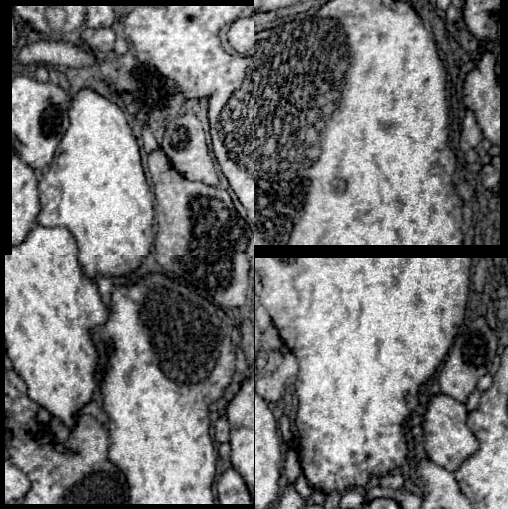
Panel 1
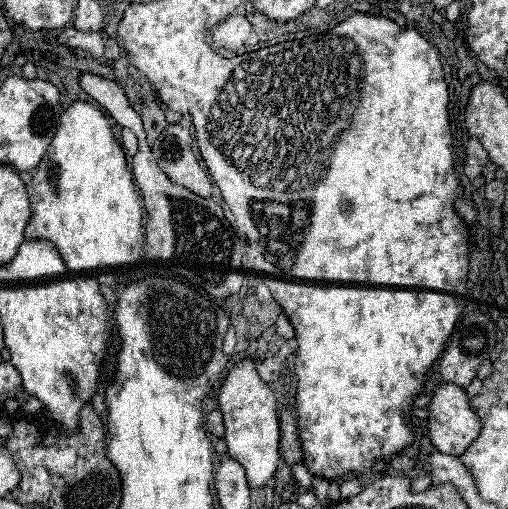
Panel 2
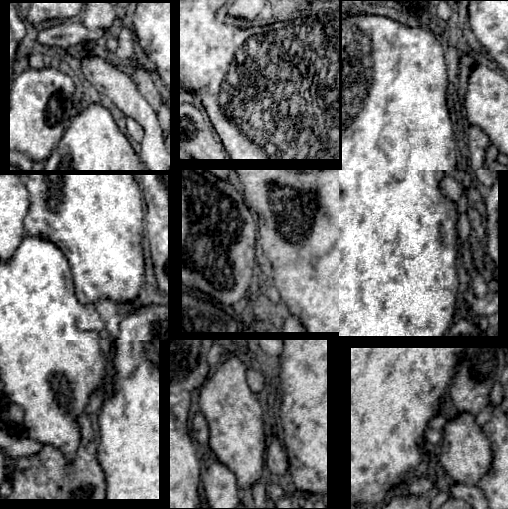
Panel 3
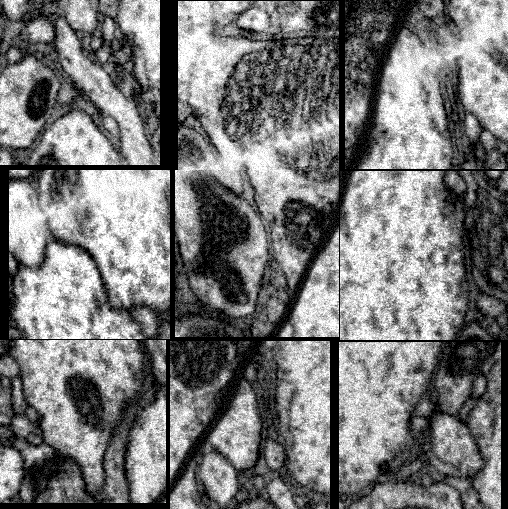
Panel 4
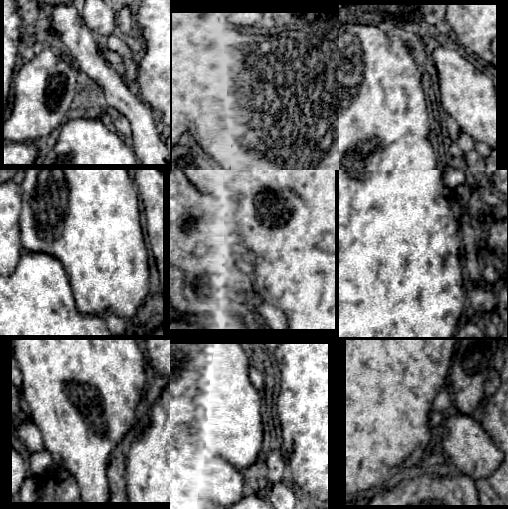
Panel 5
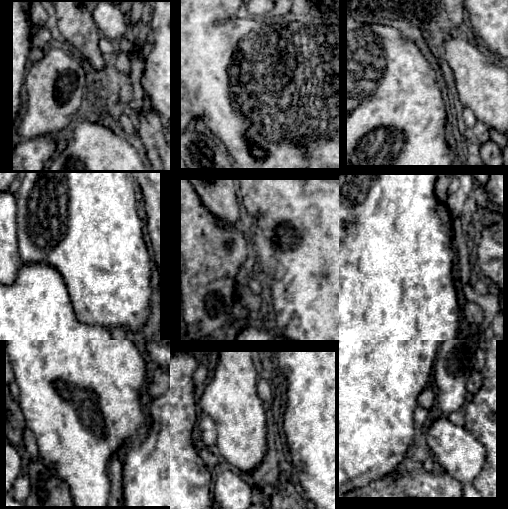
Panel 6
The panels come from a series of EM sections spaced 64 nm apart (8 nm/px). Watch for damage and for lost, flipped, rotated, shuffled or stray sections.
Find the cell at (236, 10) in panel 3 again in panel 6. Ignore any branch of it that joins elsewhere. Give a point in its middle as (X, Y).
(262, 4)

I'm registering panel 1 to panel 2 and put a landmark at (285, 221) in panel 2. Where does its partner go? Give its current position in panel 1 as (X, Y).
(278, 199)

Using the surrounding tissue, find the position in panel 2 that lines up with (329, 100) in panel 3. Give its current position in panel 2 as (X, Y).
(318, 121)

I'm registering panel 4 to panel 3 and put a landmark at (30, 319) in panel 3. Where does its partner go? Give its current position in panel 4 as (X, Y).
(57, 317)

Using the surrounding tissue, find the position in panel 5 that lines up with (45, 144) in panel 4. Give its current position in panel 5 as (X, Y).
(59, 143)

